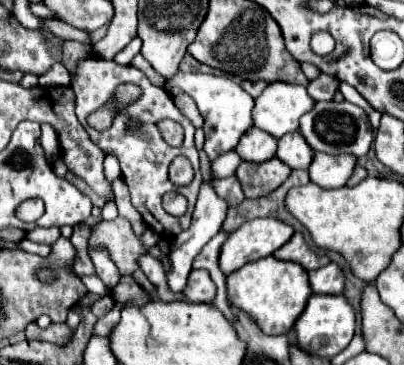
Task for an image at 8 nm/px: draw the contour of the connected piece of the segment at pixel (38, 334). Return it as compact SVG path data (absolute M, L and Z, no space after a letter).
M29 323L25 329L25 335L29 341L46 341L57 346L66 346L73 337L73 331L65 324L51 323L47 329L39 329L35 323Z

